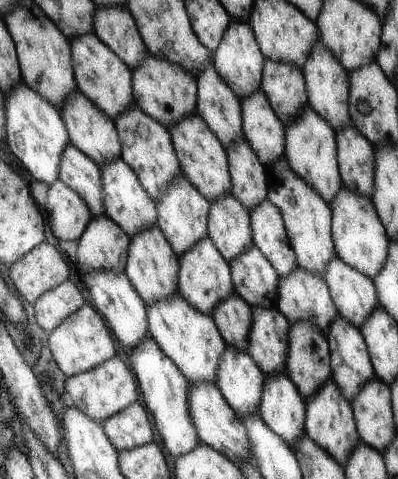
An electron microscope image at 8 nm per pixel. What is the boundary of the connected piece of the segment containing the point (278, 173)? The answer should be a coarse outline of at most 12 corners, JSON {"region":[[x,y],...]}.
{"region":[[286,156],[266,167],[299,267],[322,275],[338,252],[327,200]]}

